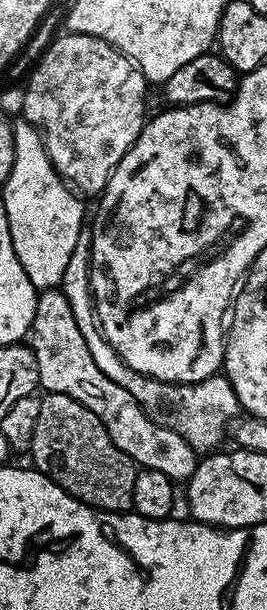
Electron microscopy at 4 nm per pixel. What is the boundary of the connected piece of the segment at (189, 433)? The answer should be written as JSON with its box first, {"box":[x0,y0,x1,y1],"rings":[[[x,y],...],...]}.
{"box":[58,229,241,451],"rings":[[[91,229],[80,231],[78,244],[74,244],[74,253],[70,255],[70,261],[66,263],[66,272],[62,272],[62,280],[58,289],[64,293],[66,300],[70,300],[70,312],[74,312],[74,320],[78,320],[78,328],[82,328],[82,336],[86,340],[86,348],[90,348],[90,356],[94,356],[94,364],[114,380],[114,384],[126,388],[134,400],[149,412],[156,412],[161,406],[168,413],[167,425],[187,440],[196,451],[203,451],[204,442],[212,438],[219,430],[227,431],[241,417],[240,401],[230,384],[230,380],[223,373],[210,376],[201,382],[182,382],[173,384],[160,382],[157,378],[151,378],[138,373],[134,368],[126,366],[114,352],[112,345],[105,340],[104,335],[98,329],[96,320],[96,304],[92,301],[92,285],[90,284],[90,260],[89,253],[92,249]]]}

